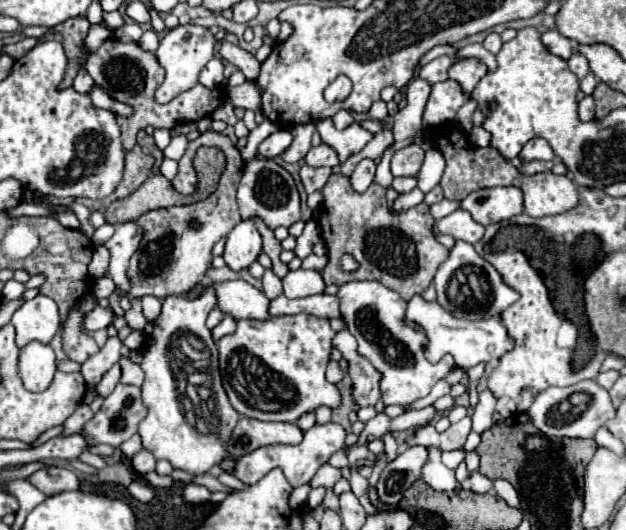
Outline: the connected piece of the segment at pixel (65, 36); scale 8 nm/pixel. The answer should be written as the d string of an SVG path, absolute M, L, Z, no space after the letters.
M74 16L74 18L68 18L66 22L54 26L48 30L48 34L44 36L44 40L58 40L64 50L66 50L66 56L70 60L68 64L68 70L66 70L66 76L64 76L64 82L60 84L60 88L66 88L72 84L76 72L78 72L78 62L82 58L82 40L86 38L88 34L88 18L86 16Z

